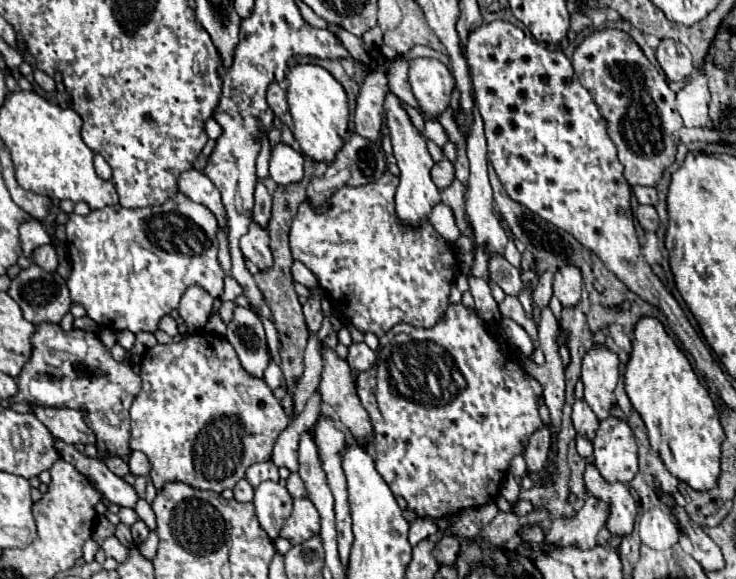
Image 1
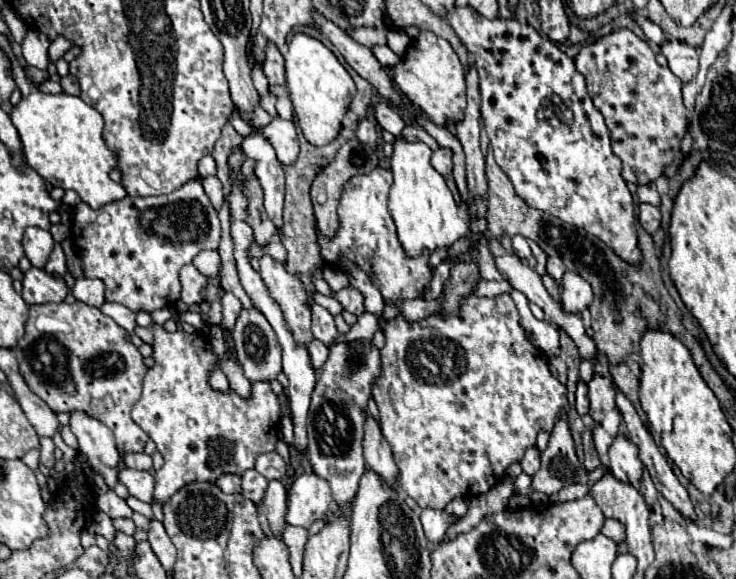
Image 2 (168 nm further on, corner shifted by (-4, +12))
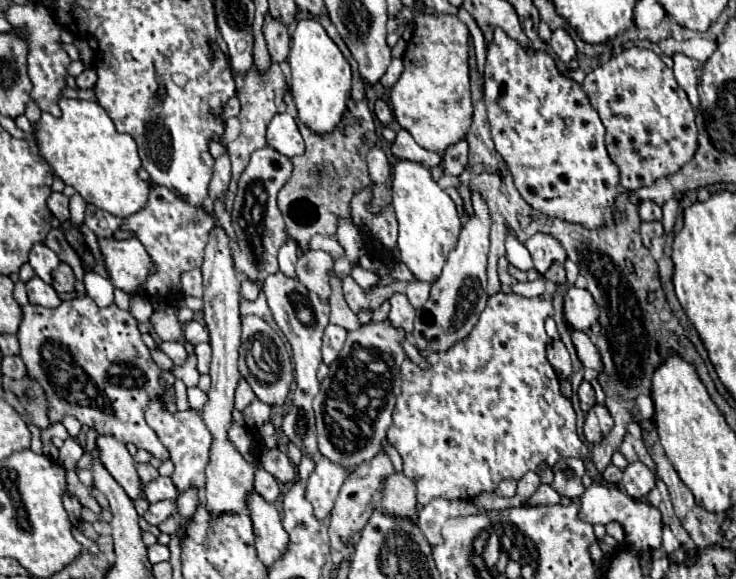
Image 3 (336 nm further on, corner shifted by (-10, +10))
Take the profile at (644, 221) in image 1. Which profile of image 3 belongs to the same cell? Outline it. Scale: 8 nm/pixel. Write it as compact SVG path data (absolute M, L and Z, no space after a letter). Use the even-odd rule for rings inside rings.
M642 222L642 226L640 226L640 236L642 236L644 246L650 248L650 240L652 240L654 236L664 236L662 224L660 224L660 222Z

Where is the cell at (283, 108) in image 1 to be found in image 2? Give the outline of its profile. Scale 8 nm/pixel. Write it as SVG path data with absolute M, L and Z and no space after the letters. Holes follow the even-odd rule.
M270 46L266 50L266 60L264 60L264 74L270 84L284 86L286 84L286 72L284 72L284 58L278 48Z

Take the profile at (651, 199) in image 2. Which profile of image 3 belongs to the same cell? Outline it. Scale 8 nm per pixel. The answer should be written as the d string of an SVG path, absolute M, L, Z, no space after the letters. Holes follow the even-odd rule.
M642 202L640 208L640 220L642 222L650 222L650 220L662 220L662 208L656 206L654 202Z

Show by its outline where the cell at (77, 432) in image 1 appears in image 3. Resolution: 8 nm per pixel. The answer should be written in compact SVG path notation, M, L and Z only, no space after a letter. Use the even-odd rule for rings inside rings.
M98 436L96 444L100 446L100 460L112 478L126 490L126 494L136 502L142 496L142 482L136 472L134 458L126 450L126 446L112 436Z

